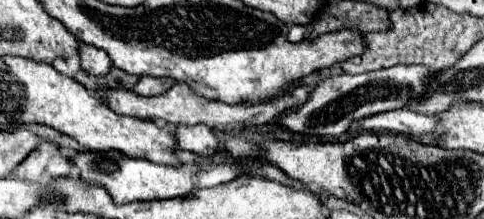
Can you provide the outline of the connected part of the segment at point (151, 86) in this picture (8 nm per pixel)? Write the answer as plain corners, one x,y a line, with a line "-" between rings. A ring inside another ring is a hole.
141,77
139,83
133,87
133,91
137,95
159,95
159,93
165,93
175,83
177,81
169,77

